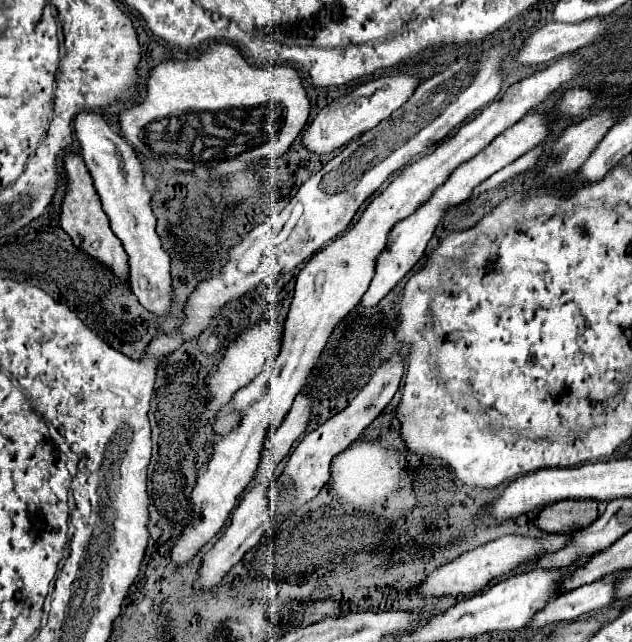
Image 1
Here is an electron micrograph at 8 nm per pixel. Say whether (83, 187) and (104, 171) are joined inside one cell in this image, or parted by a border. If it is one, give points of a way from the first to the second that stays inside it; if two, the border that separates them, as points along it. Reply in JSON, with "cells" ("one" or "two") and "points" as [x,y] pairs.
{"cells":"two","points":[[81,154],[86,167],[89,169],[93,186],[101,199],[103,210],[109,217],[111,230],[121,240],[127,254]]}

